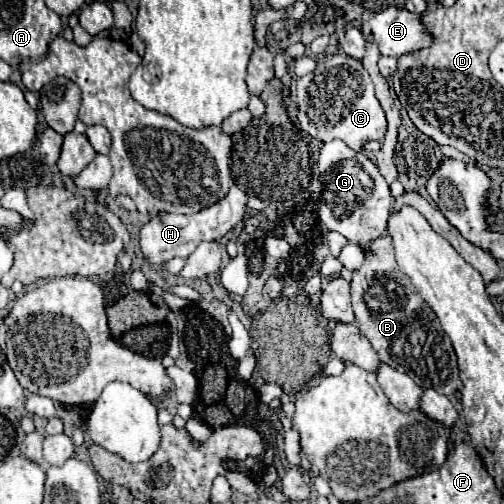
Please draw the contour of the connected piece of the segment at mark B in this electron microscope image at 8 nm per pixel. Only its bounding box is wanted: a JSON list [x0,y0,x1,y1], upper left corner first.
[352,236,462,396]

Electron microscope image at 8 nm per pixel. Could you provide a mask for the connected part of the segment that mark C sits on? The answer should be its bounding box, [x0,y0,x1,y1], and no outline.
[296,52,386,152]

